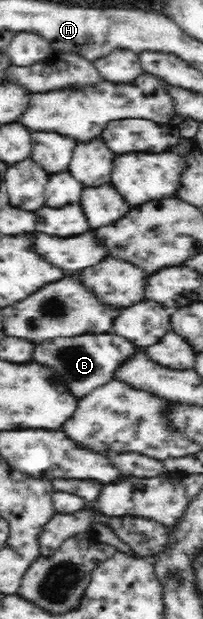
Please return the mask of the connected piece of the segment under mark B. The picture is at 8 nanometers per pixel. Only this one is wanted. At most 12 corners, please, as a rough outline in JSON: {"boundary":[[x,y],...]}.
{"boundary":[[108,331],[37,344],[72,395],[112,381],[138,346]]}

